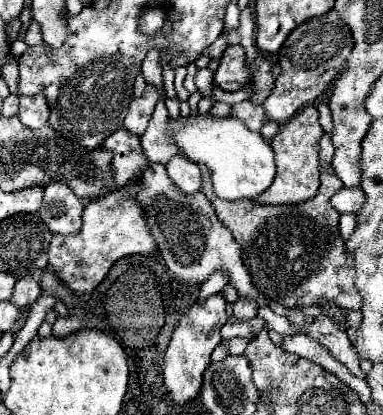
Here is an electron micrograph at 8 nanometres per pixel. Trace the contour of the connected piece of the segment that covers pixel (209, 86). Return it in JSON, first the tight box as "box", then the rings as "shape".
{"box":[195,68,213,98],"shape":[[[203,68],[197,72],[195,84],[205,98],[213,98],[213,72],[209,68]]]}

